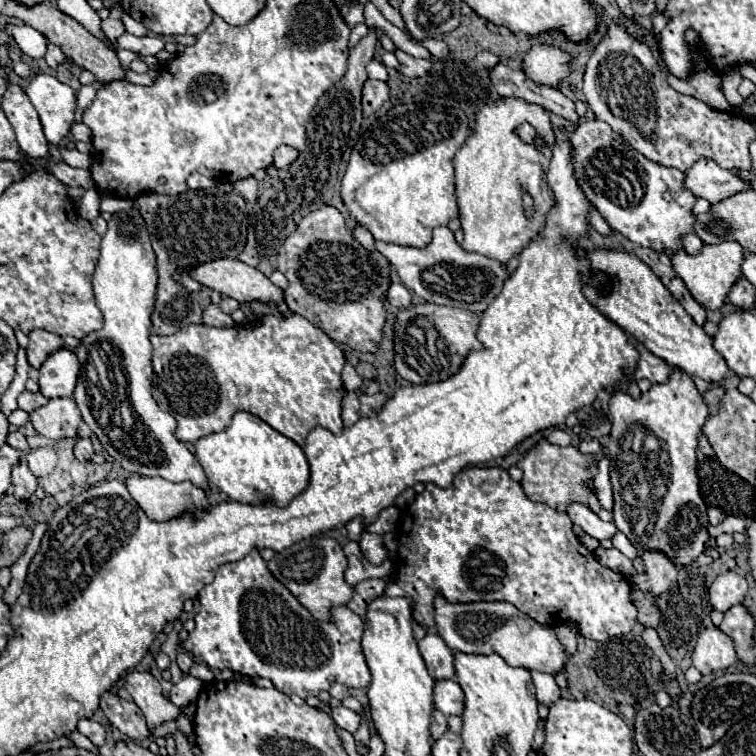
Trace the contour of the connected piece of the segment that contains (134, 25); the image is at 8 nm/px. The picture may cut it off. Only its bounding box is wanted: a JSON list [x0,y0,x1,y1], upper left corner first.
[121,12,149,36]

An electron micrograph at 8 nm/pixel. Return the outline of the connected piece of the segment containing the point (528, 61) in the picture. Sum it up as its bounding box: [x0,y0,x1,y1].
[521,44,573,88]

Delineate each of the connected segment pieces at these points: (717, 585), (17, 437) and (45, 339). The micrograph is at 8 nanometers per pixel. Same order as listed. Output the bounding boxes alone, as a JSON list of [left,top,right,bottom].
[[709,570,747,612],[7,430,29,452],[27,328,65,368]]

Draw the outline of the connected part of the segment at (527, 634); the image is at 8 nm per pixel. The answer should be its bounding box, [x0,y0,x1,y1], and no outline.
[435,594,565,674]

